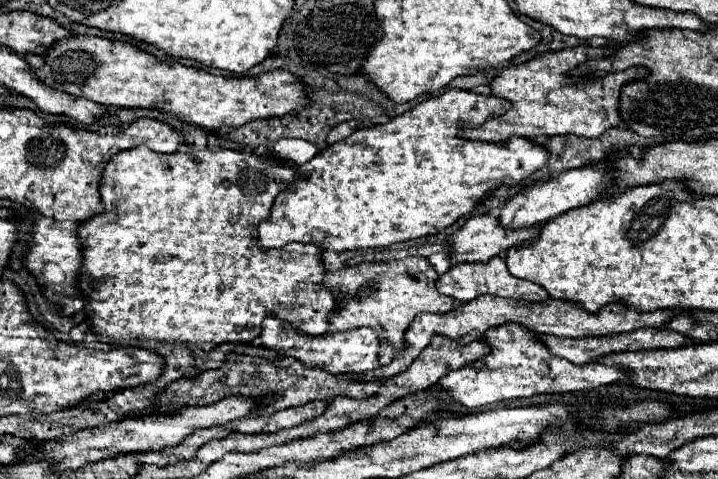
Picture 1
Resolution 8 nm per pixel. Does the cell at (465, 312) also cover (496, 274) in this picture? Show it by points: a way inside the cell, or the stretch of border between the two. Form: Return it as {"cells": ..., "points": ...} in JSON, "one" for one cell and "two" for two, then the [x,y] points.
{"cells":"two","points":[[456,303],[467,303],[485,294],[510,299],[525,299],[526,301],[533,302],[545,301],[549,298]]}

